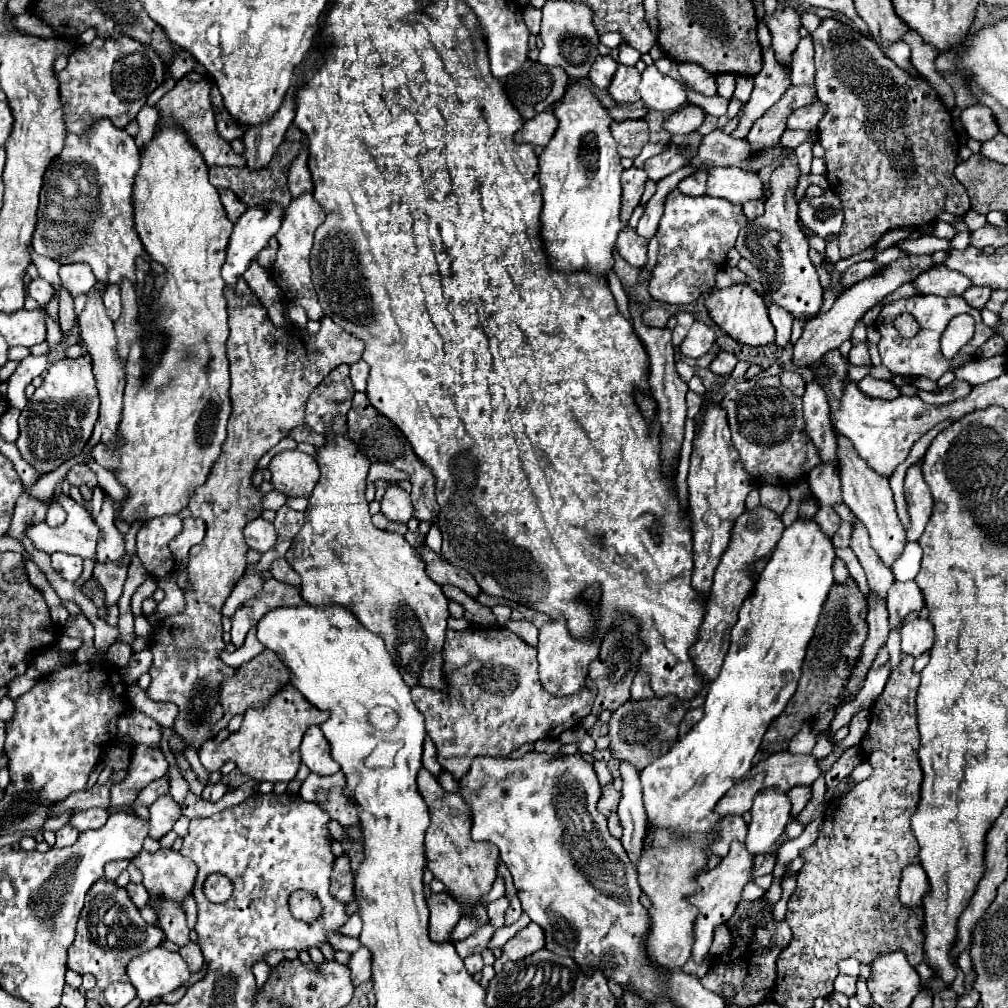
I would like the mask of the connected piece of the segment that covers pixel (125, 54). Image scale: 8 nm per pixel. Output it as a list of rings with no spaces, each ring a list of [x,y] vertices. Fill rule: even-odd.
[[[128,36],[94,38],[90,44],[78,44],[68,56],[68,66],[58,72],[66,130],[82,134],[98,118],[110,118],[116,128],[126,128],[164,78],[166,66],[160,54]]]

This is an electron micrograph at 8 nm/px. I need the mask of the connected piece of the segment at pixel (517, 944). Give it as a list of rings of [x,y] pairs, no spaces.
[[[530,922],[526,928],[516,932],[516,936],[510,938],[504,944],[502,958],[496,960],[494,968],[496,968],[496,972],[500,972],[504,962],[508,962],[508,960],[522,960],[522,958],[526,958],[532,952],[538,952],[542,948],[544,948],[544,932],[542,932],[542,928],[538,928],[538,924]]]

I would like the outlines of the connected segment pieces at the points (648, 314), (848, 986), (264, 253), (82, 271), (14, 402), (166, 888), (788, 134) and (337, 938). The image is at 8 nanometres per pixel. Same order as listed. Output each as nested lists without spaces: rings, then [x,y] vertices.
[[[652,308],[652,310],[646,310],[642,314],[642,322],[646,326],[656,326],[656,328],[664,328],[666,322],[668,322],[668,312],[664,308]]]
[[[838,974],[836,982],[834,982],[834,990],[846,994],[846,996],[854,996],[856,994],[856,976],[848,976],[848,974]]]
[[[272,238],[272,240],[268,242],[268,246],[258,252],[258,256],[256,256],[258,264],[260,264],[262,268],[266,268],[266,270],[272,268],[274,262],[276,262],[276,250],[278,250],[278,242],[276,242],[276,238]]]
[[[84,262],[62,266],[60,268],[60,280],[70,290],[72,296],[78,296],[78,294],[88,292],[94,286],[94,282],[96,282],[92,270]]]
[[[38,356],[38,358],[24,358],[20,362],[20,366],[16,368],[16,372],[10,376],[8,380],[8,392],[6,398],[10,400],[10,406],[16,406],[18,410],[22,410],[26,406],[26,396],[24,396],[24,388],[36,378],[40,376],[48,366],[48,356]]]
[[[160,848],[158,852],[140,852],[132,860],[142,872],[150,900],[174,900],[184,904],[192,894],[196,882],[196,864],[172,848]]]
[[[786,130],[782,134],[782,144],[786,144],[788,148],[796,148],[798,144],[802,144],[804,140],[808,140],[812,136],[812,132],[802,132],[802,130]]]
[[[332,932],[327,933],[327,937],[334,950],[346,951],[352,954],[360,947],[358,938],[338,935]]]

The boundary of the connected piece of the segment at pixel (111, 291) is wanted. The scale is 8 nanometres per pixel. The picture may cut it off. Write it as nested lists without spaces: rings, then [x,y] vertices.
[[[108,284],[106,292],[104,292],[104,306],[106,306],[106,314],[110,320],[118,320],[120,316],[120,286],[116,284]]]

